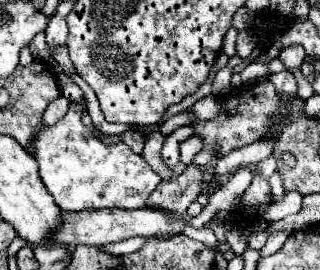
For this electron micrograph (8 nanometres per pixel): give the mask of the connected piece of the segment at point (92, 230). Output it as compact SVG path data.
M141 207L133 211L121 209L101 209L101 211L81 211L81 213L63 213L63 225L53 235L53 241L65 245L107 245L115 241L123 241L129 237L161 237L161 235L177 235L185 227L189 227L189 215L177 215L173 211L161 211L155 207Z

